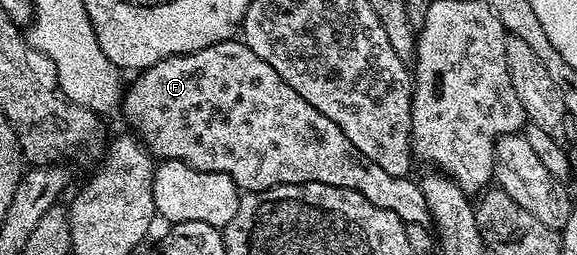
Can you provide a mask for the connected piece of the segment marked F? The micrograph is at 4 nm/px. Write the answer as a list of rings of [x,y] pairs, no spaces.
[[[232,38],[215,45],[207,45],[203,49],[192,51],[189,55],[172,55],[166,59],[160,59],[155,65],[144,68],[138,75],[141,76],[130,87],[128,84],[123,91],[125,119],[129,122],[130,128],[128,127],[128,130],[136,136],[141,146],[158,160],[174,159],[175,161],[183,161],[200,171],[227,173],[227,177],[231,177],[231,181],[235,181],[238,188],[245,193],[265,191],[269,187],[278,187],[284,183],[335,185],[336,187],[359,192],[363,197],[367,197],[367,201],[371,201],[371,205],[379,205],[383,209],[395,213],[406,224],[428,224],[430,222],[429,202],[423,197],[420,182],[413,180],[412,183],[412,178],[403,175],[392,175],[387,173],[387,169],[379,169],[379,165],[375,165],[375,161],[371,161],[371,157],[367,157],[359,149],[355,149],[355,145],[351,145],[351,141],[347,141],[343,129],[339,129],[339,125],[335,125],[335,121],[331,121],[331,117],[323,117],[323,113],[319,113],[319,109],[315,109],[315,105],[303,101],[303,97],[299,97],[299,93],[295,93],[295,89],[291,89],[291,85],[287,85],[287,81],[283,81],[279,77],[279,73],[275,73],[275,69],[271,69],[271,65],[267,65],[267,61],[263,61],[263,57],[256,55],[244,41]]]

